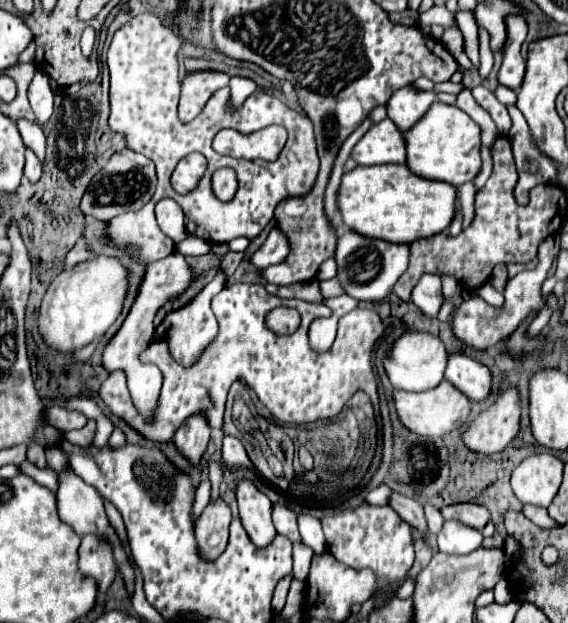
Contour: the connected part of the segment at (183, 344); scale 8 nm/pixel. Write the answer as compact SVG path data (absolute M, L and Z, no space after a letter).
M218 274L210 284L206 284L186 306L178 308L178 310L172 310L164 322L156 328L156 336L168 336L170 338L170 350L172 350L172 356L178 364L190 368L194 366L200 356L204 354L204 350L214 342L214 338L218 336L218 322L214 318L214 314L210 314L210 300L226 286L226 276L224 274Z

